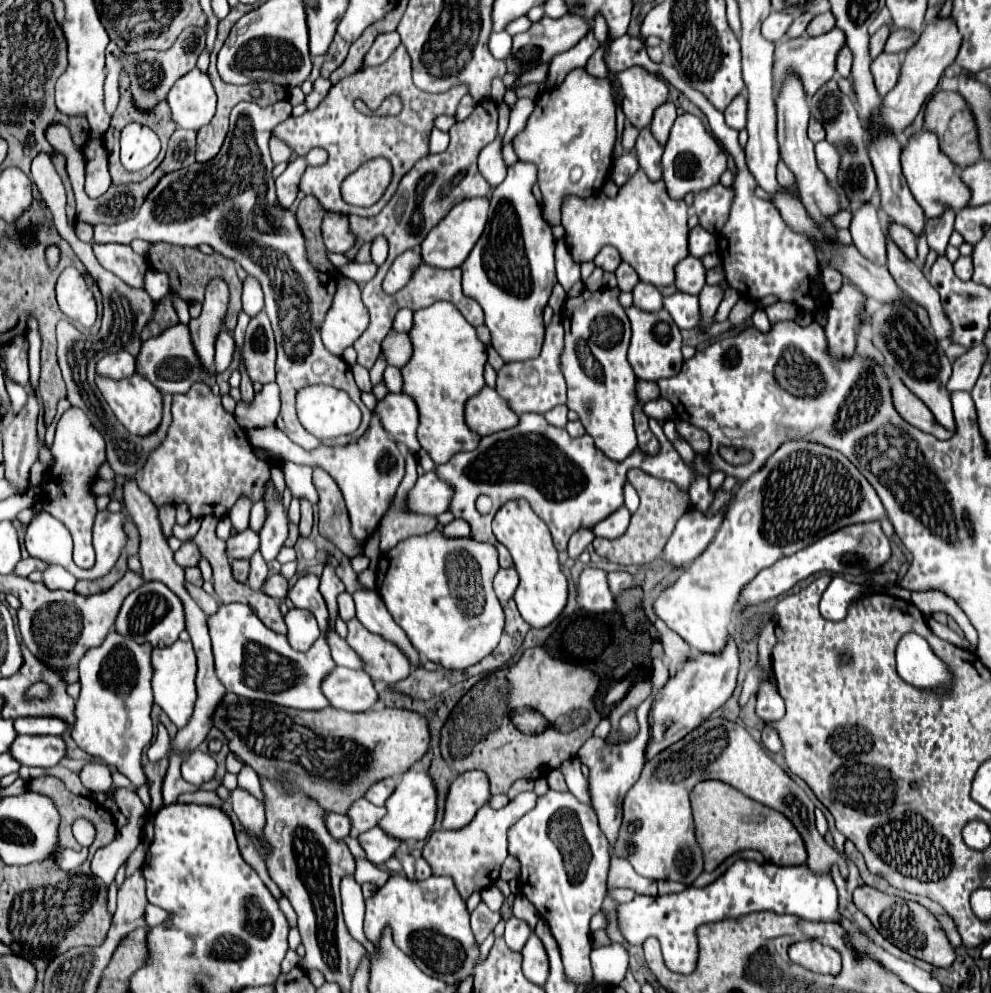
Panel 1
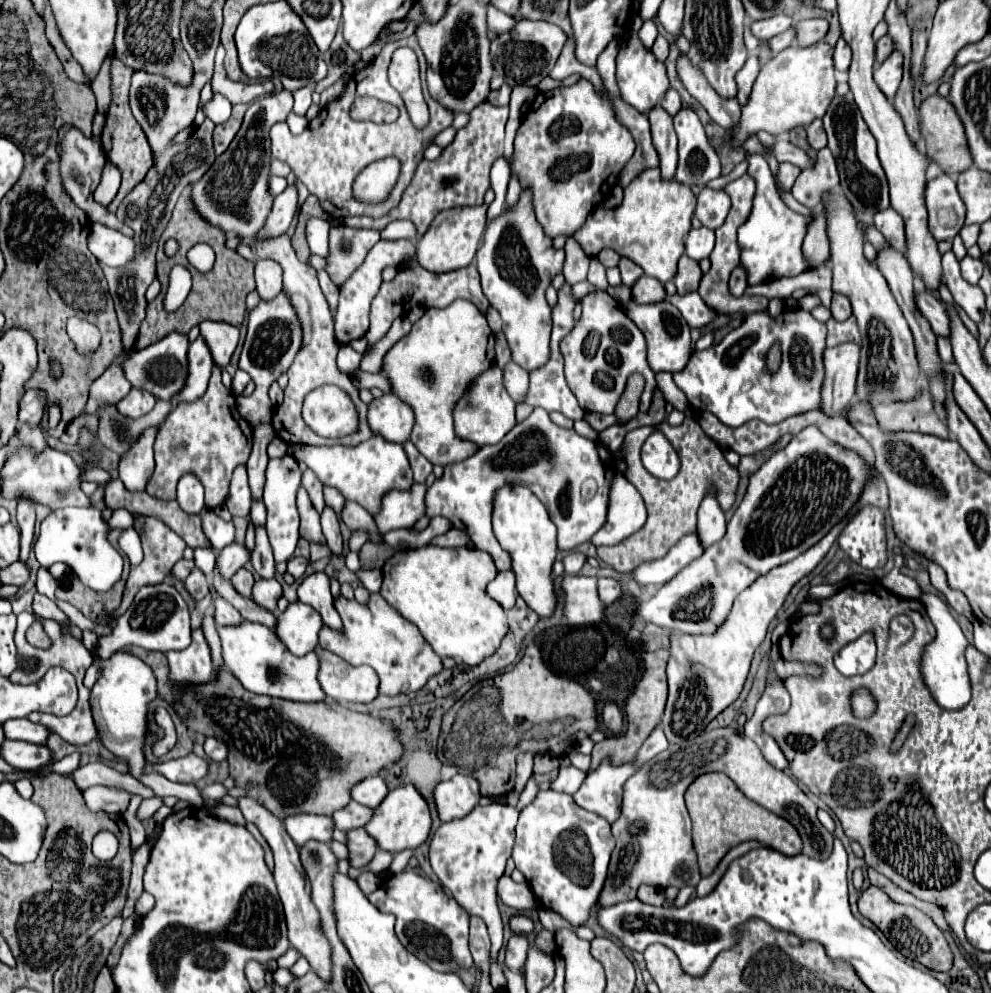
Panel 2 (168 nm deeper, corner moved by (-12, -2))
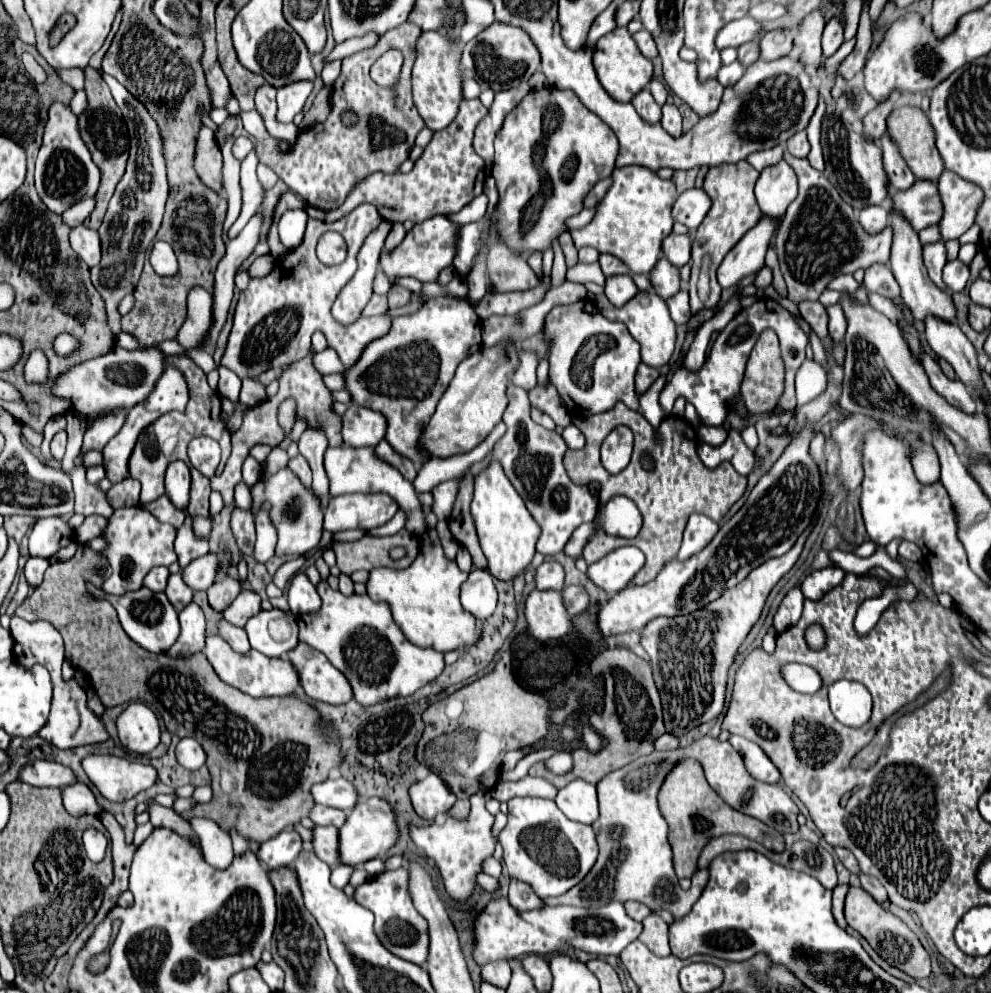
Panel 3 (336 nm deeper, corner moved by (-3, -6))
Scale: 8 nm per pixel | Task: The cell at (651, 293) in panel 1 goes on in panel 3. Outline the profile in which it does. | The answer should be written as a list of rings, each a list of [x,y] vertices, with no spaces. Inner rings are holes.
[[[616,274],[616,276],[606,278],[604,294],[610,300],[610,304],[614,304],[614,306],[624,306],[628,300],[632,300],[636,296],[636,292],[638,292],[638,288],[628,274]]]

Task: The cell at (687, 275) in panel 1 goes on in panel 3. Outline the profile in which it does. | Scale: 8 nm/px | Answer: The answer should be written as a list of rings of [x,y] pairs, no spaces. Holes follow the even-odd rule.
[[[664,256],[658,260],[658,264],[650,272],[650,284],[658,296],[664,300],[674,296],[674,292],[680,290],[680,280],[678,280],[678,268],[674,268]]]

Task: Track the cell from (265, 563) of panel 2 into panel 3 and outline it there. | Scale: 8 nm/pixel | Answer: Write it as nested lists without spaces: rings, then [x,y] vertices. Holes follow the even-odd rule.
[[[234,506],[232,518],[230,518],[230,528],[232,528],[232,534],[236,538],[236,544],[238,544],[240,552],[246,554],[246,556],[252,556],[254,540],[256,540],[254,514],[250,510],[242,510],[242,508]]]

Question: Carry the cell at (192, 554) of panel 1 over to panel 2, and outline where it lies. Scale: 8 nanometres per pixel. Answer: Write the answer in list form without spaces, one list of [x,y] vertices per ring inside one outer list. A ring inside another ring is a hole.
[[[183,558],[183,560],[179,560],[179,562],[173,566],[173,576],[179,578],[179,580],[185,580],[193,568],[195,568],[195,562]]]

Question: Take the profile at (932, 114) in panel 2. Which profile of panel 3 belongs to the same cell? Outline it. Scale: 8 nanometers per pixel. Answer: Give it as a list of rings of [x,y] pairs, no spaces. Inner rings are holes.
[[[902,106],[894,108],[886,120],[886,132],[892,138],[892,142],[898,146],[900,156],[906,160],[908,168],[914,172],[918,180],[936,180],[942,174],[942,160],[938,156],[938,150],[934,148],[934,130],[930,128],[930,120],[926,120],[926,114],[916,106]]]

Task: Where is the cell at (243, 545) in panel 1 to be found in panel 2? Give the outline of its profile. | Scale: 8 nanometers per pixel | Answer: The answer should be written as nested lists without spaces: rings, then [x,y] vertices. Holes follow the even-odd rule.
[[[229,544],[227,548],[223,548],[219,552],[219,558],[217,558],[217,564],[221,568],[221,574],[225,578],[231,578],[239,568],[243,568],[247,562],[251,560],[251,552],[247,550],[245,544]]]

